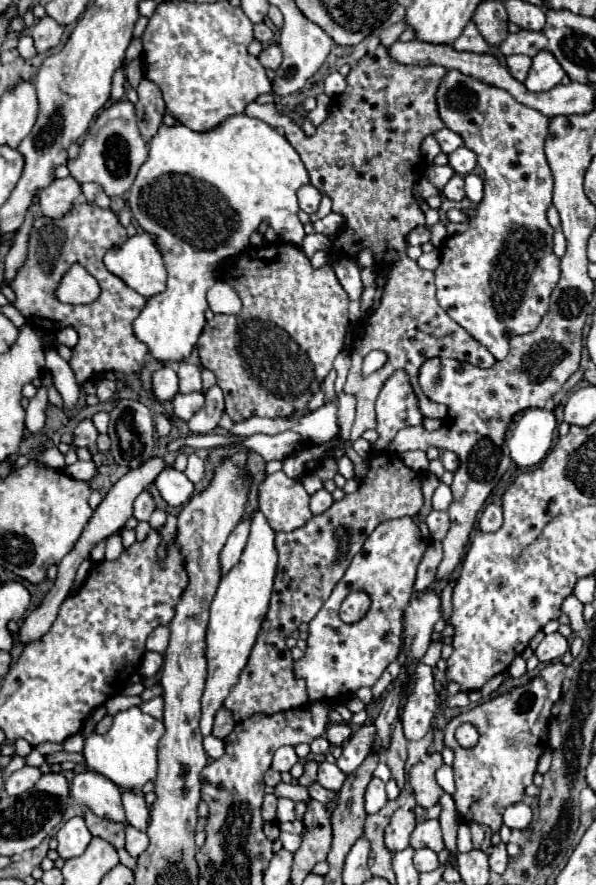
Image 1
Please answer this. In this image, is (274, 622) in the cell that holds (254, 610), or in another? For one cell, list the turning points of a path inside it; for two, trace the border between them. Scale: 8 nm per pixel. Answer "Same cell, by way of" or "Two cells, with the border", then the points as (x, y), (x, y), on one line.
Two cells, with the border (232, 690), (239, 682), (240, 674), (248, 663), (253, 645), (255, 645), (269, 610), (278, 563), (278, 553), (274, 542), (275, 534)

